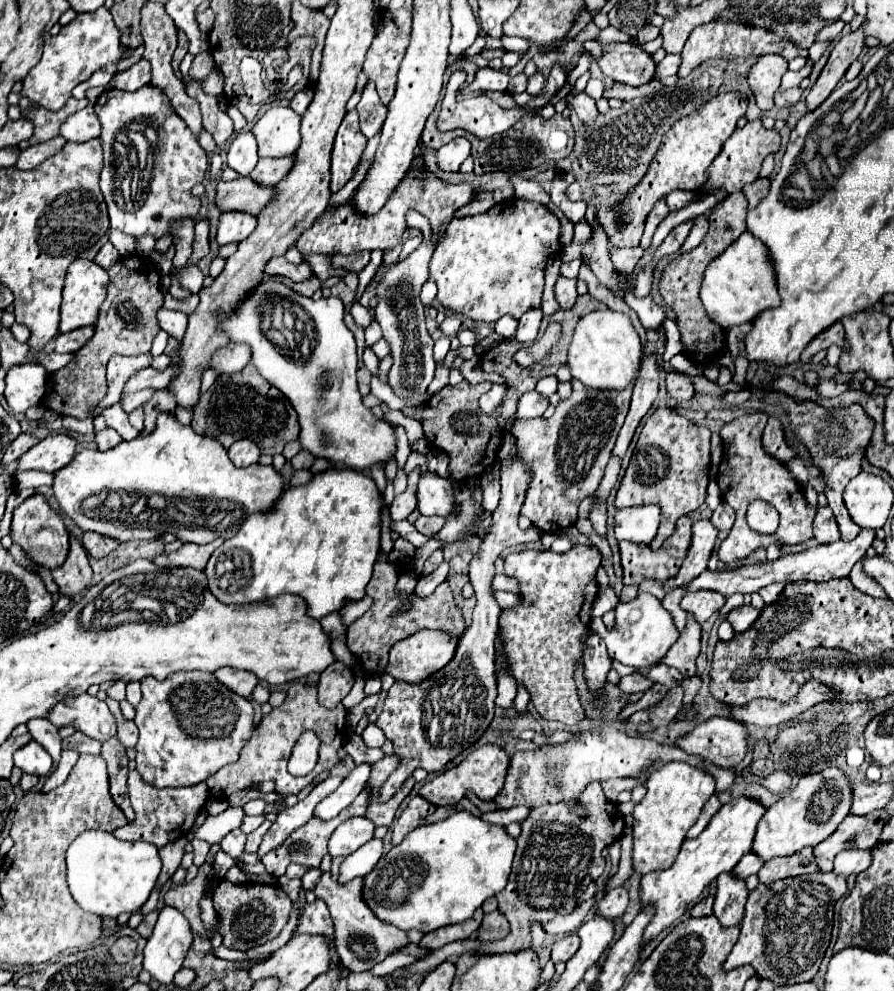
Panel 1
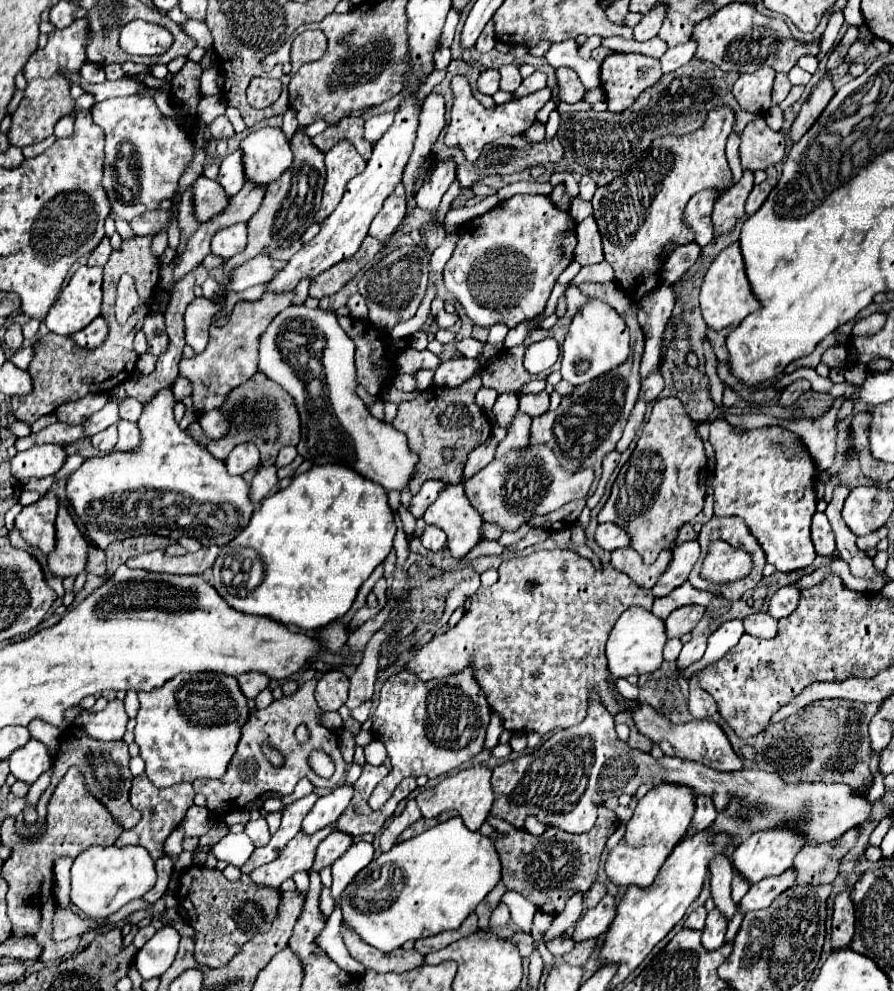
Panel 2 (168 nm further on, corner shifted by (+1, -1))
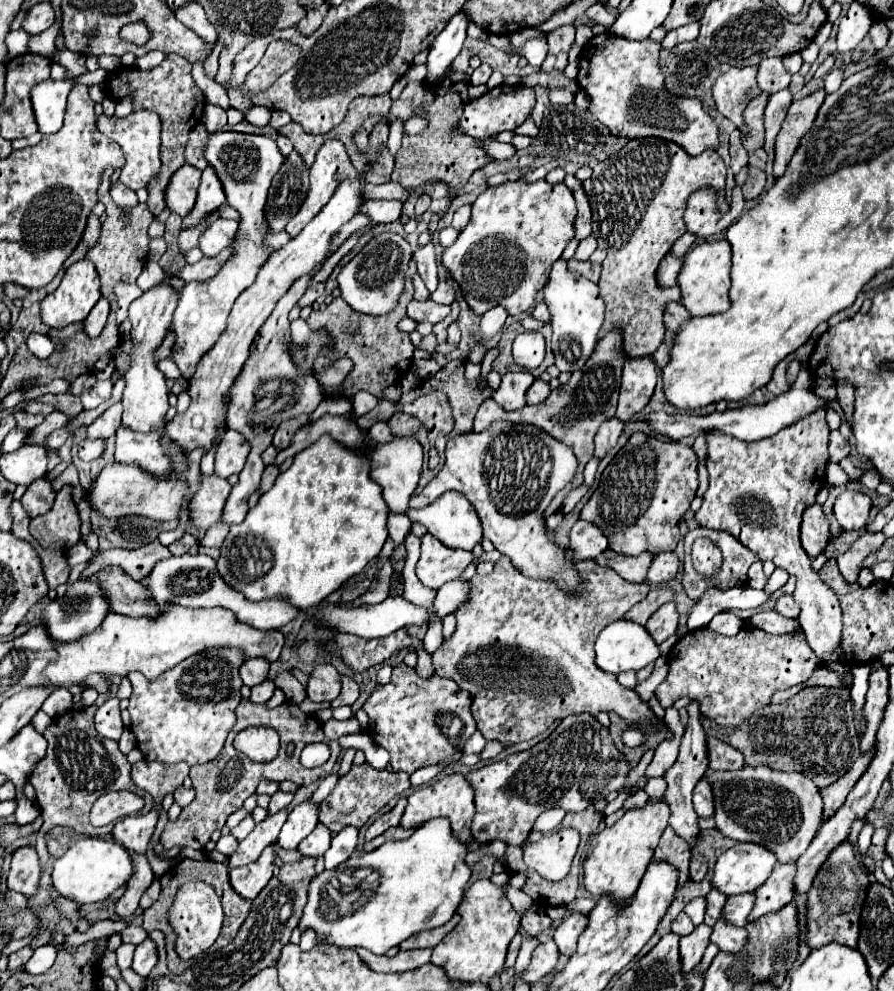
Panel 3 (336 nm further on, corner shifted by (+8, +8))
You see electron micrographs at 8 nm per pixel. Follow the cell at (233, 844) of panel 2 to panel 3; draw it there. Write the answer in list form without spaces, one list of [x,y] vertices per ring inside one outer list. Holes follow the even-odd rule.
[[[222,835],[220,841],[216,843],[216,849],[218,849],[220,853],[224,853],[224,855],[232,855],[236,847],[238,847],[238,841],[236,841],[232,835]]]

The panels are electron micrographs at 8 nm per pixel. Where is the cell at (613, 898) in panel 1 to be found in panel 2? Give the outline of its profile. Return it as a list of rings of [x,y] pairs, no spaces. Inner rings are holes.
[[[605,896],[595,908],[585,910],[583,918],[577,922],[575,932],[573,932],[573,940],[575,942],[583,942],[587,938],[597,938],[601,934],[605,934],[613,922],[617,914],[617,904],[613,896]]]

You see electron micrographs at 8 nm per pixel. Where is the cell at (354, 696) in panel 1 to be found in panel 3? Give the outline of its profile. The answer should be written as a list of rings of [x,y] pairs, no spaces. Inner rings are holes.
[[[344,677],[344,679],[342,679],[342,691],[340,691],[340,695],[338,695],[330,705],[332,705],[332,709],[342,707],[342,705],[350,705],[350,703],[354,703],[354,701],[358,699],[358,695],[360,695],[358,685],[356,685],[352,679]]]

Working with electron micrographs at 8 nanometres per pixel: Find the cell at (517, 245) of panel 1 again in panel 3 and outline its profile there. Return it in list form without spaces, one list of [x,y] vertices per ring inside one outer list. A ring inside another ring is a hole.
[[[540,179],[534,183],[514,181],[488,187],[472,205],[472,219],[460,231],[456,243],[444,249],[442,265],[458,281],[464,299],[474,313],[484,315],[488,309],[502,305],[508,315],[520,315],[534,305],[538,291],[546,283],[546,273],[550,273],[550,265],[560,259],[564,247],[574,237],[574,219],[574,197],[564,183],[548,183],[546,179]]]

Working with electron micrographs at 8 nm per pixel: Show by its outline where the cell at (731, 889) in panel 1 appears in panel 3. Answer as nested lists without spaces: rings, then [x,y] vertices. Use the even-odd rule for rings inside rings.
[[[700,925],[694,929],[694,933],[680,939],[680,961],[682,961],[682,973],[688,973],[694,969],[694,965],[702,959],[708,943],[710,943],[712,929],[708,925]]]

